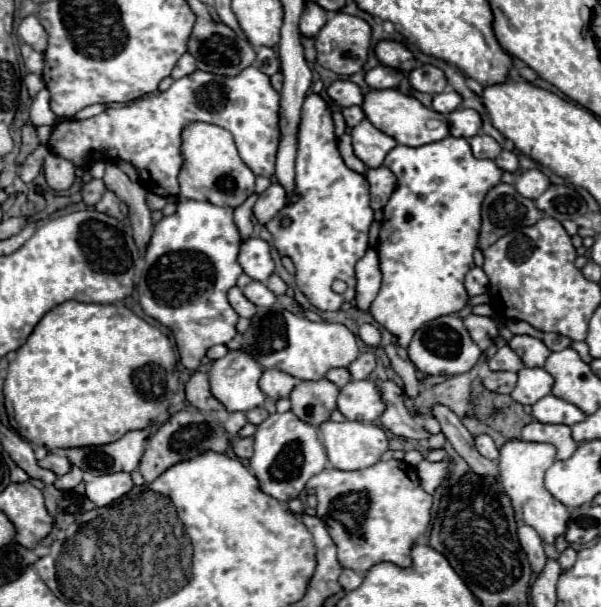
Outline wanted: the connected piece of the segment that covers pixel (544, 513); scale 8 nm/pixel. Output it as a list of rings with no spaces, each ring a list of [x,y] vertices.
[[[509,440],[501,448],[501,486],[509,494],[517,518],[531,526],[543,542],[553,544],[557,536],[563,536],[567,530],[569,510],[557,502],[545,490],[545,472],[555,462],[555,448],[549,444],[525,444],[523,440]]]

